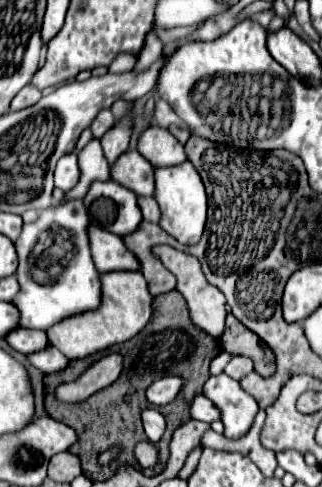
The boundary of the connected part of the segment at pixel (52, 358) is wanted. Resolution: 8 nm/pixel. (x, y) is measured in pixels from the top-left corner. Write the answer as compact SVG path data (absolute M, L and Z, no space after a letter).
M49 346L45 348L45 352L37 352L37 354L29 354L29 360L33 366L41 368L43 372L51 374L51 372L61 372L69 366L69 360L65 354L61 354L57 348Z

